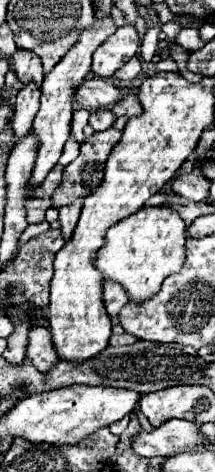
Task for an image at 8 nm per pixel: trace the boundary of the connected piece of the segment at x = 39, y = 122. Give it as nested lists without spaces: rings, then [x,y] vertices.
[[[104,17],[100,21],[96,21],[94,25],[86,27],[84,33],[80,33],[80,39],[72,45],[72,49],[58,61],[58,65],[44,77],[42,81],[42,97],[40,97],[40,111],[36,113],[34,125],[32,125],[32,133],[38,139],[38,157],[36,157],[36,165],[32,171],[32,179],[30,179],[30,187],[40,187],[46,179],[46,175],[50,173],[50,169],[56,165],[56,161],[62,155],[62,149],[70,137],[70,121],[72,121],[72,93],[74,87],[78,83],[84,81],[84,77],[90,71],[90,63],[92,63],[92,53],[96,51],[98,45],[102,45],[102,41],[106,37],[110,37],[118,27],[114,25],[112,17]]]

